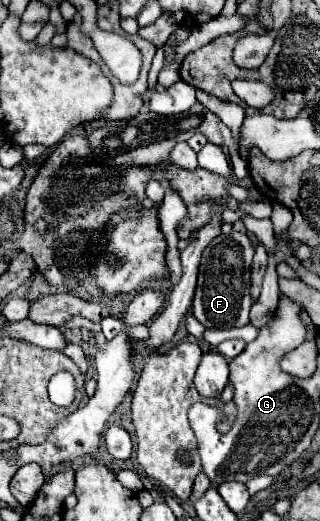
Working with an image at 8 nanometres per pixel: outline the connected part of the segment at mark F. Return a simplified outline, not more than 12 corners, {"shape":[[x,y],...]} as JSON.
{"shape":[[250,235],[202,253],[194,317],[208,329],[250,323]]}

